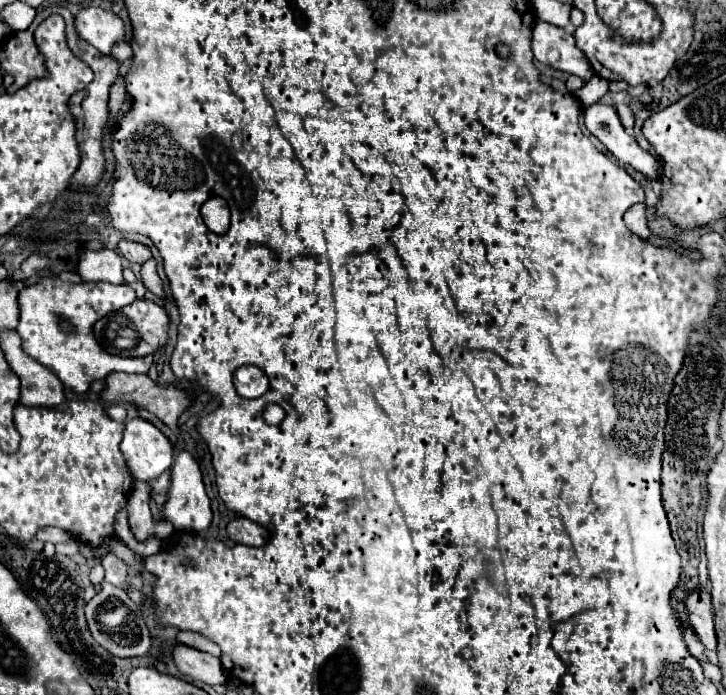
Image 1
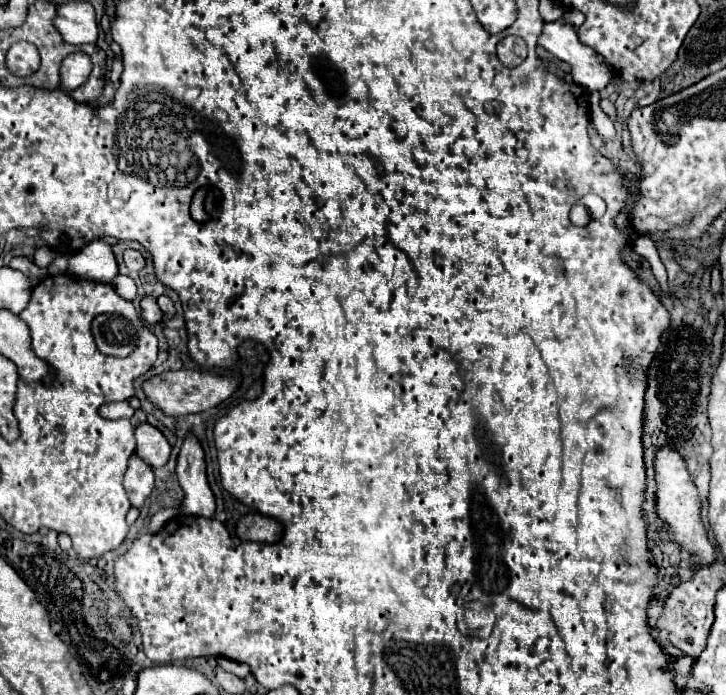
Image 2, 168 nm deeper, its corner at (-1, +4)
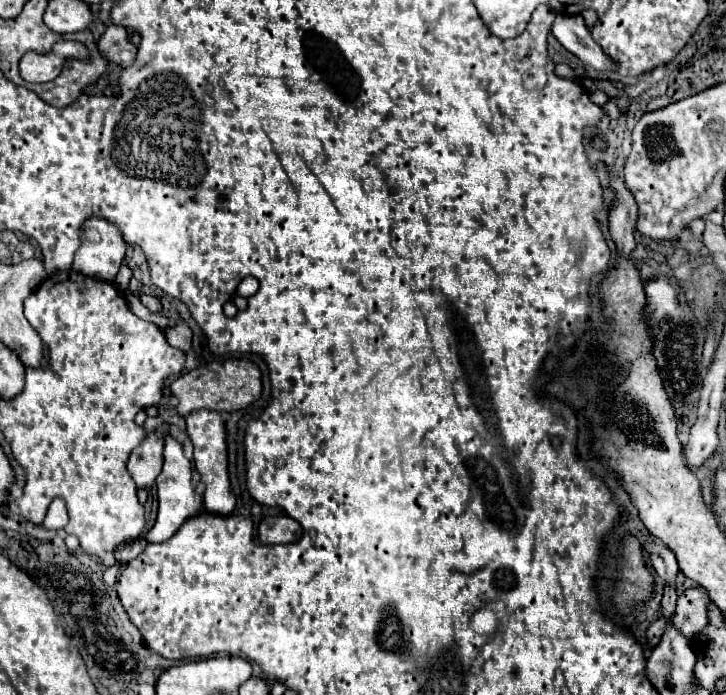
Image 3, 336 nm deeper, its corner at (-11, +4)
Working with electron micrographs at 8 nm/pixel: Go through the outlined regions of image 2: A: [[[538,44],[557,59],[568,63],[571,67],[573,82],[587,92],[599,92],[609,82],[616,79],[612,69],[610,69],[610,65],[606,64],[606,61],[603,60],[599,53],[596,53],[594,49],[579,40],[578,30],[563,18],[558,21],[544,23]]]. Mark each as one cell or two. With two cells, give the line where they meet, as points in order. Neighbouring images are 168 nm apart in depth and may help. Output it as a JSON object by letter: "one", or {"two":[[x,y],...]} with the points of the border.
{"A":"one"}

